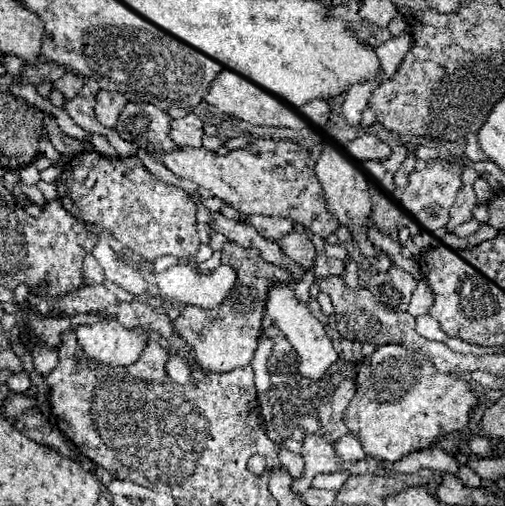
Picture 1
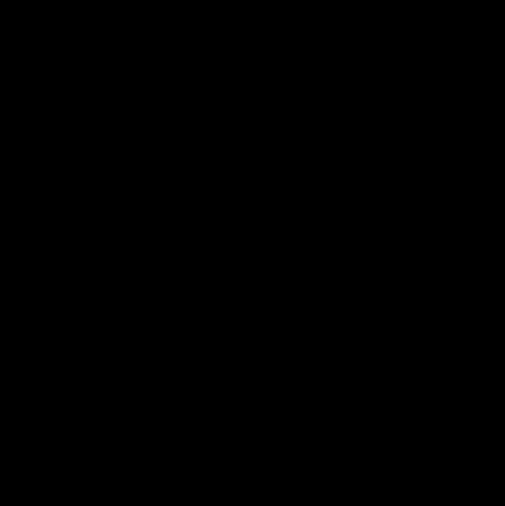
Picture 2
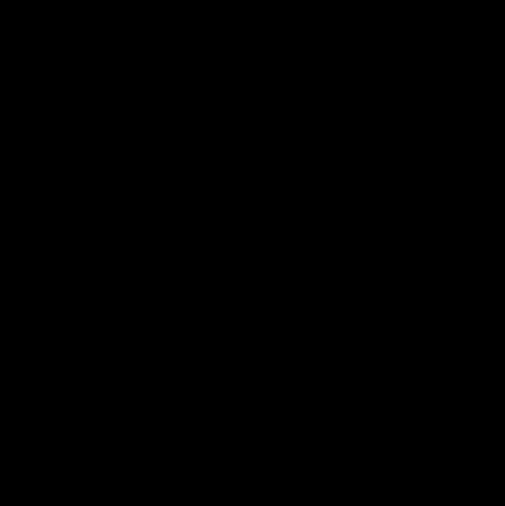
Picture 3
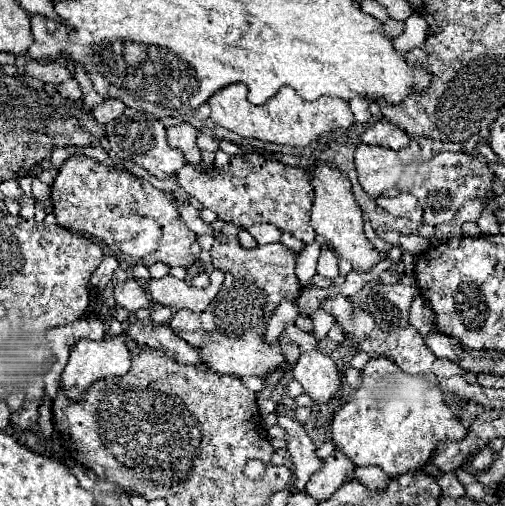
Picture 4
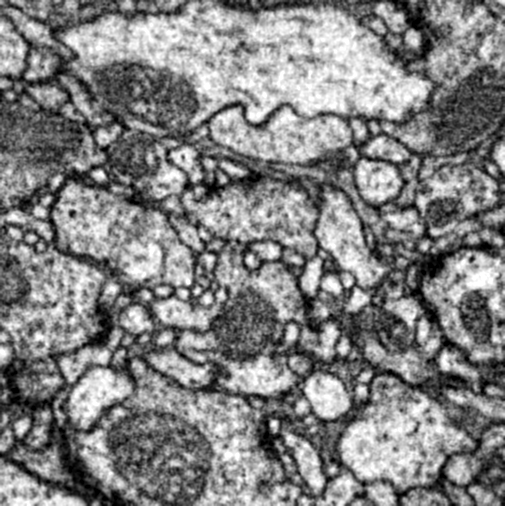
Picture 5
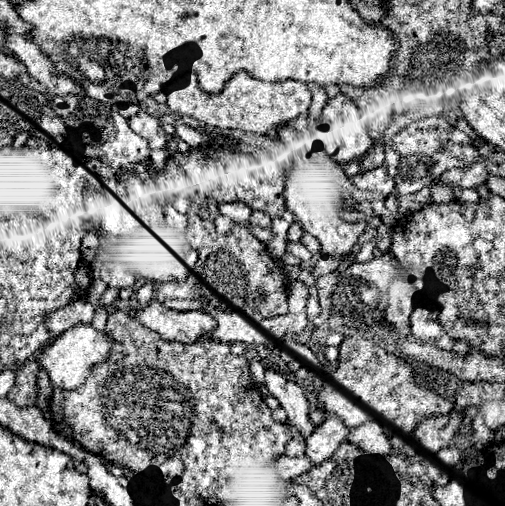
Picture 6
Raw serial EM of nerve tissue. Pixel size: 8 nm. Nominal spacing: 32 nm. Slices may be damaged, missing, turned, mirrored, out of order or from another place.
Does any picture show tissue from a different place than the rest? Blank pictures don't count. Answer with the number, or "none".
none

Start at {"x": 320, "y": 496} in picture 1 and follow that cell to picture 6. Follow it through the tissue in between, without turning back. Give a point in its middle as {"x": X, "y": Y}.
{"x": 289, "y": 468}

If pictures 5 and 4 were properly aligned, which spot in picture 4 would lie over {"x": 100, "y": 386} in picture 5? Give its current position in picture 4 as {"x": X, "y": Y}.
{"x": 93, "y": 363}

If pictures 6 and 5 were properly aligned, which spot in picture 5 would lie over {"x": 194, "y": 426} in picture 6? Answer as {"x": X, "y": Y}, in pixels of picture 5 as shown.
{"x": 207, "y": 478}

